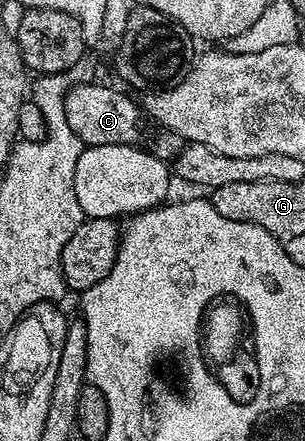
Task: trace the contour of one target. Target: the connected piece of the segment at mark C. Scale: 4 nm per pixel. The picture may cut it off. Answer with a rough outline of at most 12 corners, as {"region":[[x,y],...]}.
{"region":[[94,80],[64,100],[83,147],[138,146],[143,107]]}

